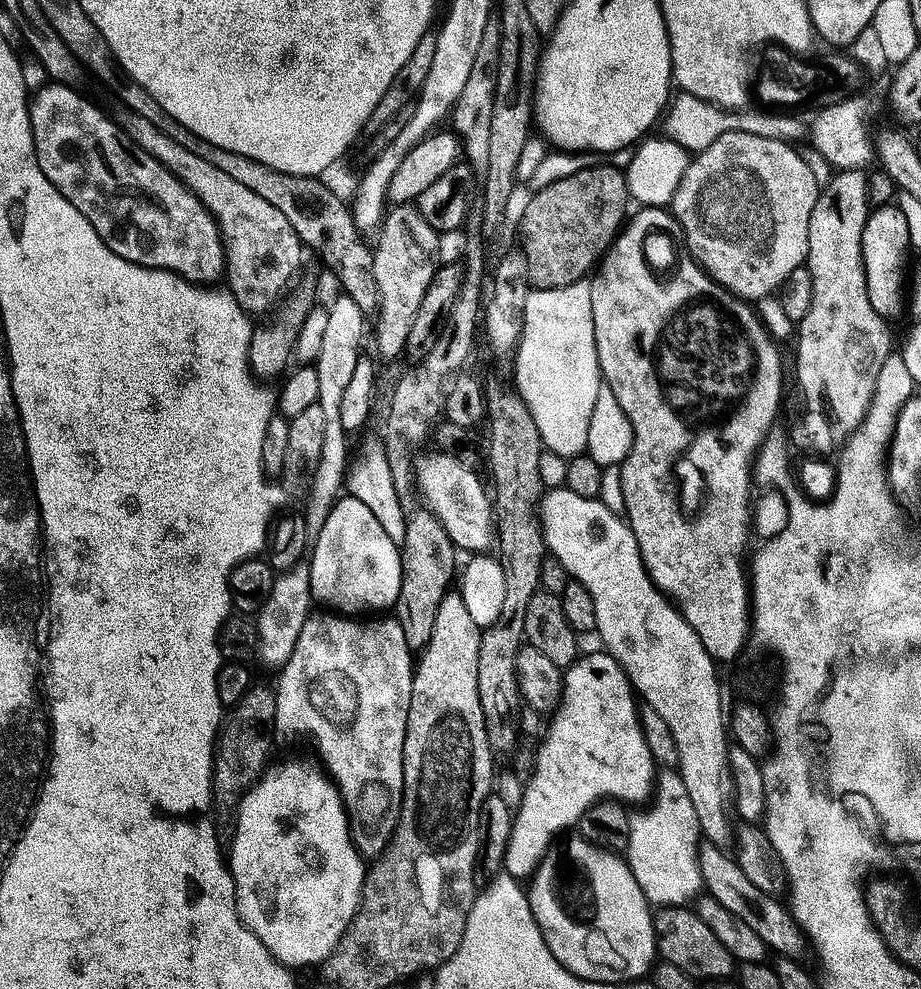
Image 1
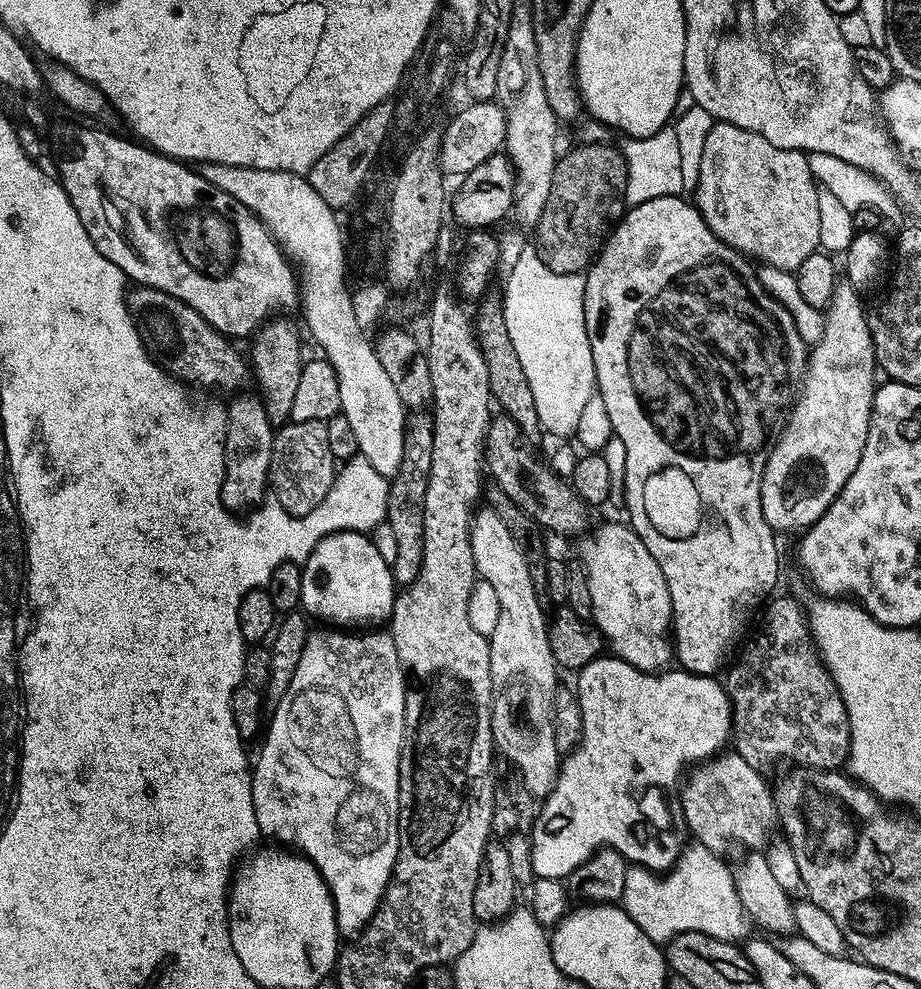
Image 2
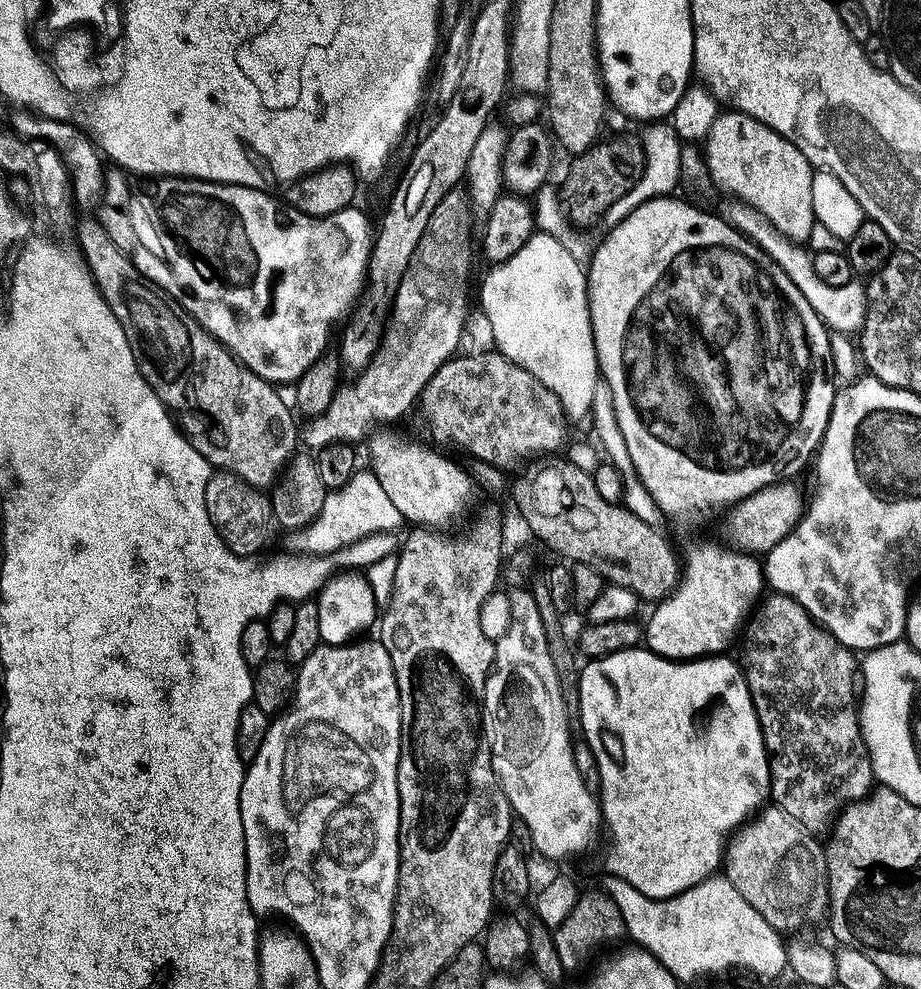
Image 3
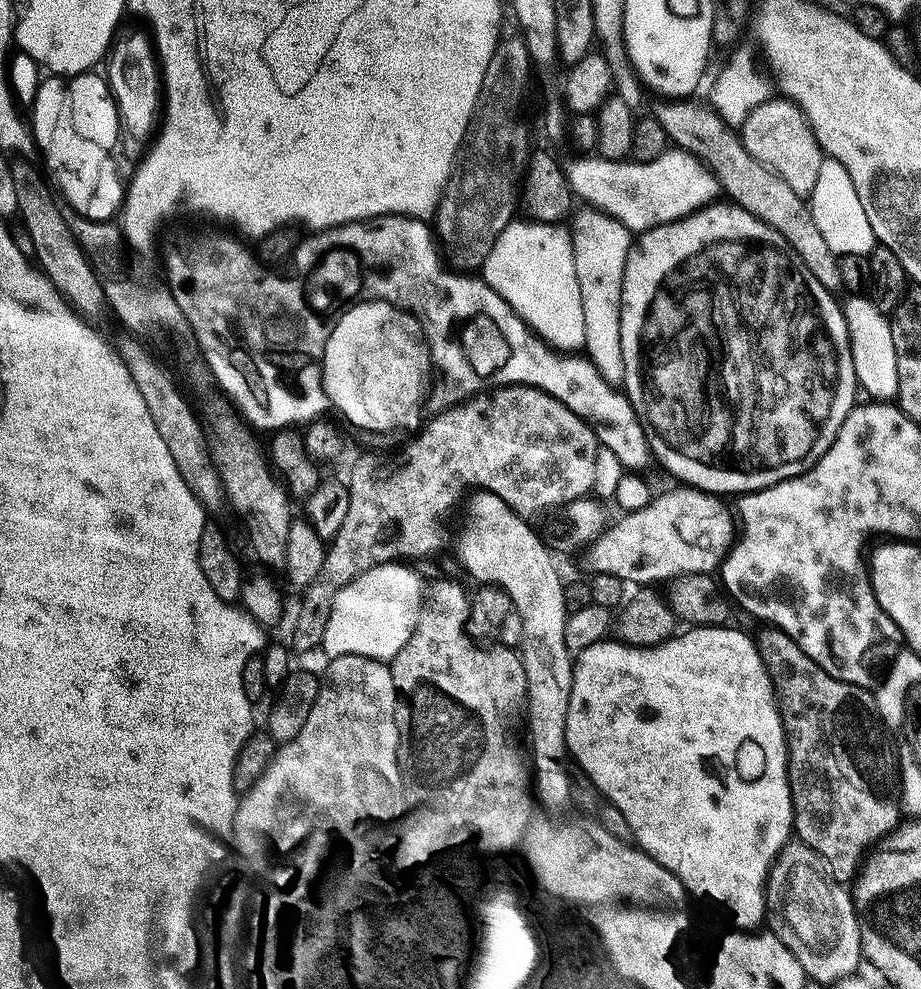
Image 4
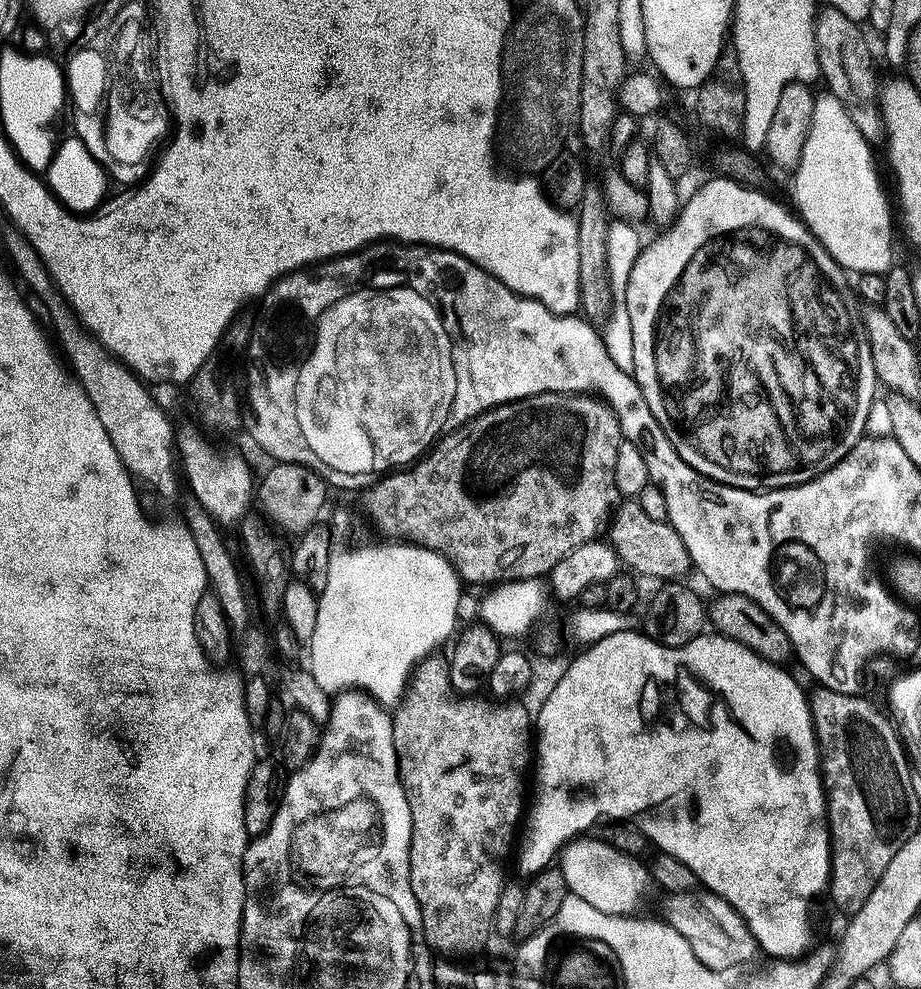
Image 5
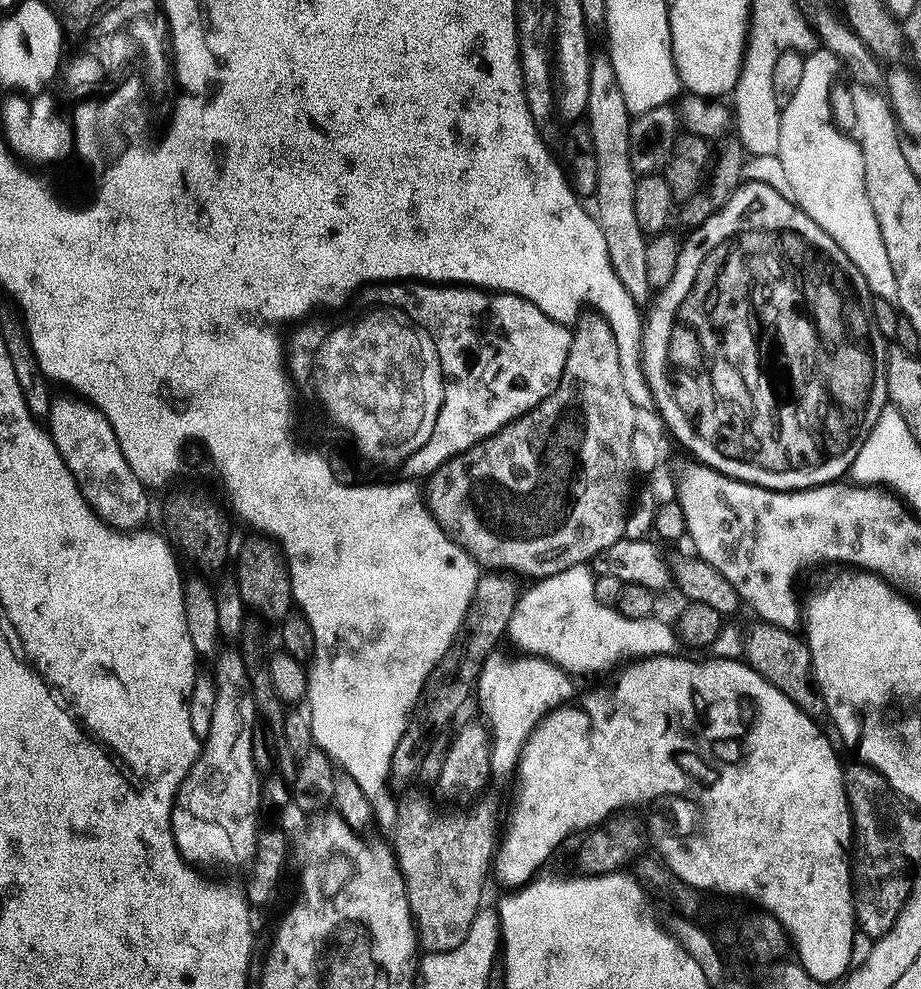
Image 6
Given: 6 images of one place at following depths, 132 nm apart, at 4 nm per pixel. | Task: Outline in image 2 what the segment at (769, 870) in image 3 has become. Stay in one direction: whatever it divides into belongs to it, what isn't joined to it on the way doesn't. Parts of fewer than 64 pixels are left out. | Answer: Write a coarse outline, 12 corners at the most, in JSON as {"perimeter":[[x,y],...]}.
{"perimeter":[[724,752],[691,769],[681,808],[718,857],[766,848],[767,777]]}

